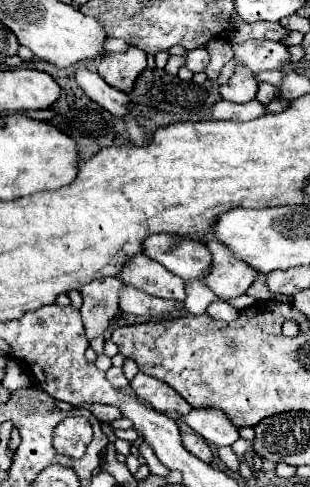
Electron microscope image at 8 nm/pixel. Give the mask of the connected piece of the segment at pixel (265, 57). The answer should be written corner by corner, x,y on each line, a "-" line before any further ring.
245,41
233,45
233,57
253,73
281,69
289,63
287,47
273,41

